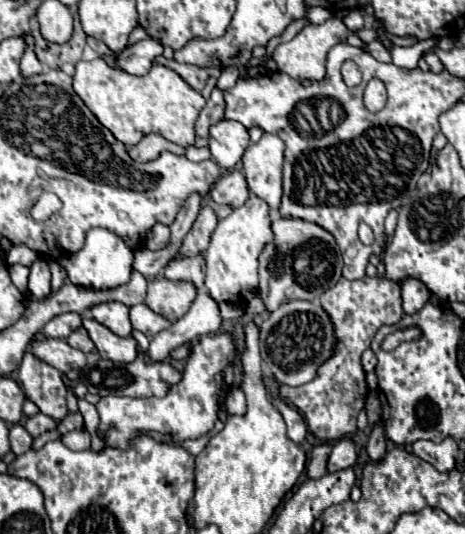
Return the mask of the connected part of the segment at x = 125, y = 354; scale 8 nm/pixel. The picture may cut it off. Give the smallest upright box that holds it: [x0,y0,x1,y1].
[82,317,136,361]

